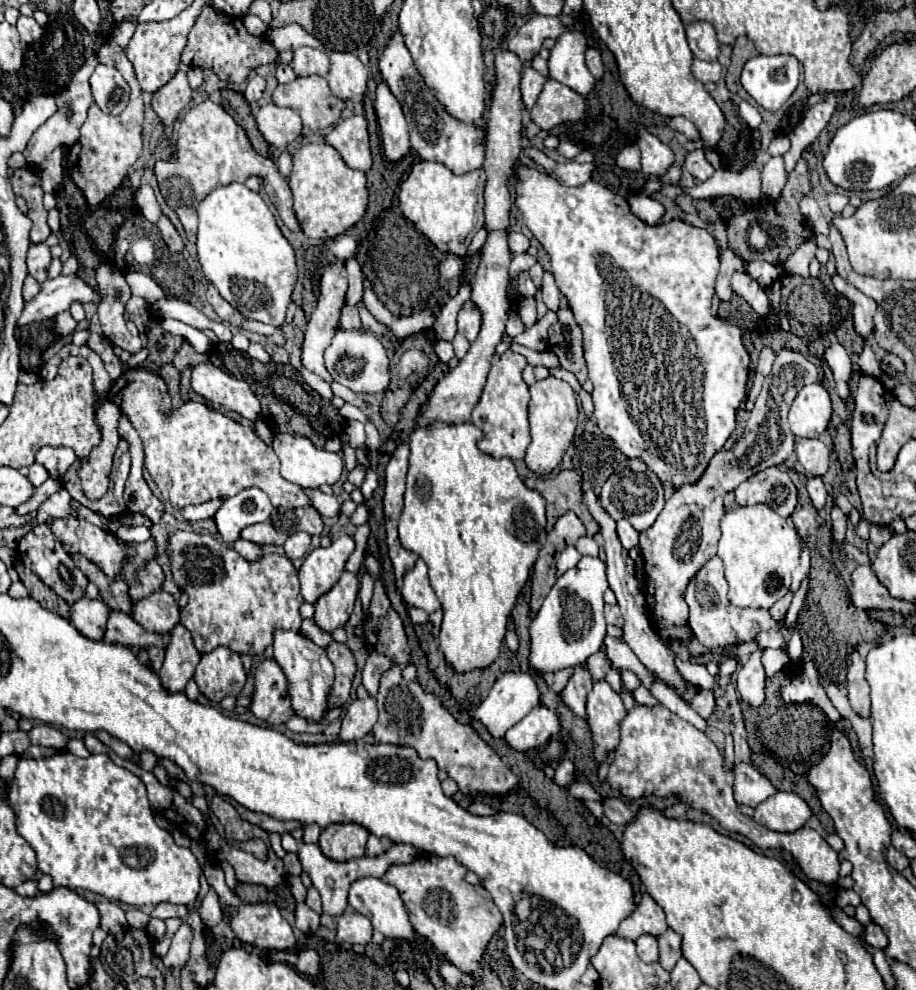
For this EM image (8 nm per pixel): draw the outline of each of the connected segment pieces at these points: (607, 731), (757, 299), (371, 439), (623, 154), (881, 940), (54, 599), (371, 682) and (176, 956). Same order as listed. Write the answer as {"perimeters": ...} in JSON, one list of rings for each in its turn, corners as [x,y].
{"perimeters":[[[[598,681],[594,683],[594,689],[588,693],[586,711],[594,741],[594,757],[600,765],[604,763],[608,753],[614,751],[620,743],[618,725],[626,715],[626,709],[622,705],[620,695],[606,681]]],[[[736,271],[736,273],[732,275],[732,289],[734,289],[736,295],[740,295],[742,299],[746,299],[746,301],[750,303],[750,307],[752,307],[760,317],[764,317],[764,315],[770,311],[770,301],[768,301],[768,297],[766,297],[764,289],[762,289],[754,279],[750,279],[748,273]]],[[[370,421],[366,423],[366,447],[368,449],[378,449],[380,447],[380,435]]],[[[634,143],[634,145],[624,147],[620,151],[616,163],[618,163],[618,167],[622,167],[626,171],[640,171],[640,149],[638,149],[638,145]]],[[[870,921],[868,925],[864,925],[862,937],[864,937],[864,943],[868,943],[874,949],[884,949],[888,945],[888,937],[880,929],[880,925],[874,925],[874,921]]],[[[16,561],[16,563],[14,563],[14,569],[16,569],[16,573],[20,575],[20,581],[22,581],[22,583],[26,585],[26,589],[30,591],[30,597],[34,597],[44,609],[50,609],[50,611],[58,613],[60,617],[70,619],[70,607],[68,607],[68,603],[66,603],[62,597],[58,597],[50,587],[46,587],[30,569],[26,569],[26,567],[22,565],[22,561]]],[[[370,653],[368,655],[368,661],[366,661],[366,667],[364,667],[364,673],[362,673],[362,685],[366,687],[368,695],[374,697],[376,691],[378,691],[378,681],[380,681],[380,675],[384,669],[388,669],[392,663],[388,657],[380,655],[380,653]]],[[[182,923],[180,929],[176,931],[176,935],[172,937],[170,951],[162,957],[164,967],[182,969],[190,957],[190,941],[192,941],[192,929],[186,923]]]]}

